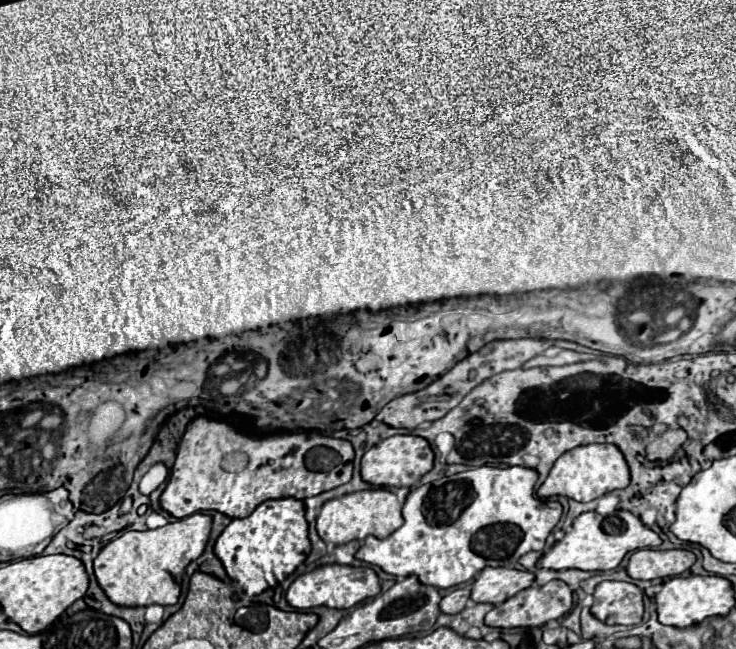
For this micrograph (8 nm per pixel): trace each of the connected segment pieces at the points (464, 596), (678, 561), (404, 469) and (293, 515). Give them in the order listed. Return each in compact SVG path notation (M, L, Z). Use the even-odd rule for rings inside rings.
M463 586L463 588L457 588L457 590L449 592L447 596L443 596L443 600L439 604L441 612L445 612L445 614L457 614L457 612L461 612L465 608L465 602L469 600L469 594L471 594L469 586Z
M643 548L631 554L627 574L635 580L671 578L687 572L695 562L691 550L651 550Z
M397 434L391 438L381 440L379 444L371 446L361 460L361 476L365 482L377 488L401 488L401 486L415 486L423 474L433 468L433 450L429 442L421 436L413 434Z
M297 498L261 502L247 518L231 520L215 542L215 554L223 562L229 578L237 580L247 596L261 594L277 582L283 582L299 564L305 562L309 552L311 542L307 534L305 504Z

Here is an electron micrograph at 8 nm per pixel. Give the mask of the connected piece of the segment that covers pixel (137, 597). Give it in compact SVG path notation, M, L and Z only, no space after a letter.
M195 512L187 518L165 524L163 528L145 532L123 532L111 540L93 560L95 576L111 602L119 606L151 606L175 604L181 594L181 580L187 564L205 550L211 532L211 516Z

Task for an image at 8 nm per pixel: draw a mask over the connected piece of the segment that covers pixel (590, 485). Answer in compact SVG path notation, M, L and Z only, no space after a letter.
M585 444L577 446L555 462L551 468L547 480L539 486L537 496L539 498L551 498L551 496L565 496L573 498L577 502L591 502L607 492L627 488L631 482L629 478L629 466L621 454L621 450L615 444Z

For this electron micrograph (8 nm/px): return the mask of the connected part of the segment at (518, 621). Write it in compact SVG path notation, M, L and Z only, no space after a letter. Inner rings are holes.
M553 580L547 582L543 586L529 586L525 590L521 590L519 594L511 596L509 600L497 604L491 612L487 612L485 616L485 624L487 626L495 626L495 628L529 628L529 626L543 626L549 620L557 620L561 616L565 616L571 610L573 604L573 592L571 588L561 582L561 580Z

